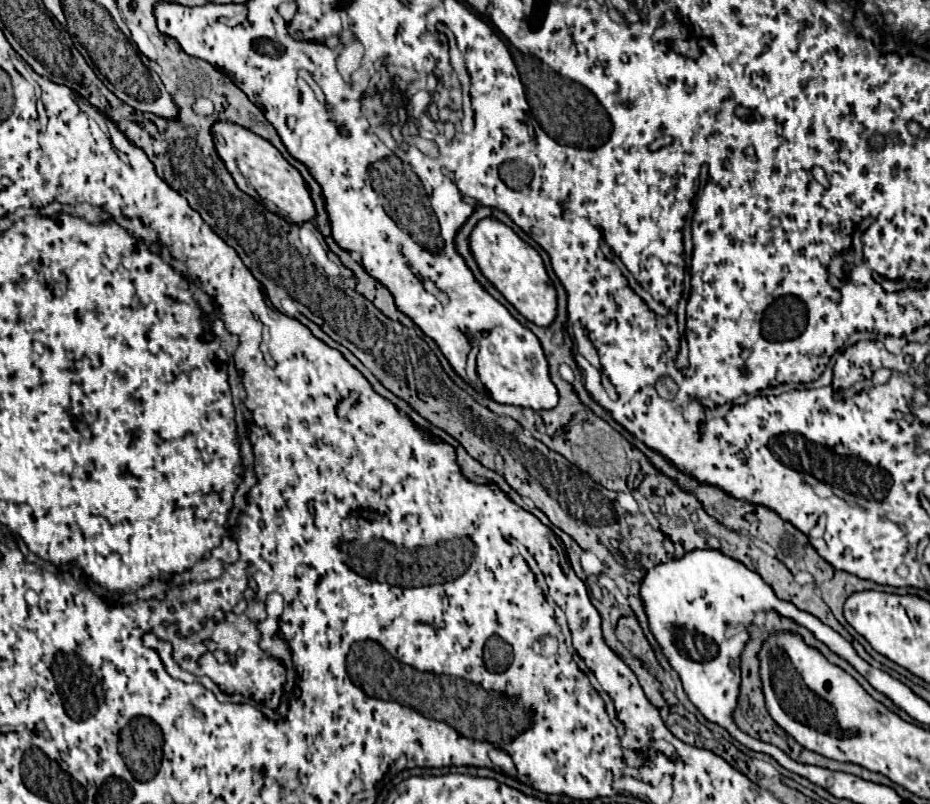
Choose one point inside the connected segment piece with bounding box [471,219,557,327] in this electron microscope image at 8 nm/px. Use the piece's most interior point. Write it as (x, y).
(514, 267)

